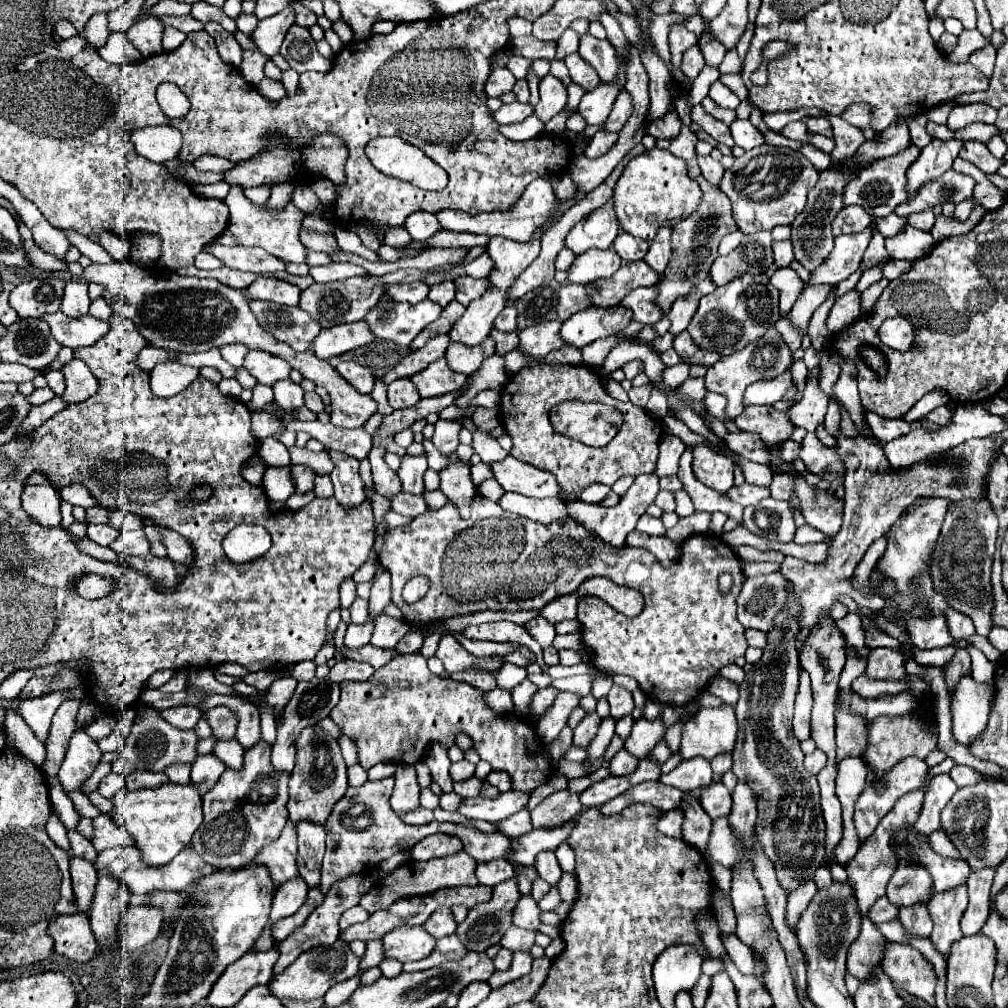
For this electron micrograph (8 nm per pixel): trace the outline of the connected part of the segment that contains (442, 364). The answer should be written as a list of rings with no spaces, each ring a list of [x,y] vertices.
[[[440,359],[430,363],[424,371],[412,375],[410,379],[416,385],[420,397],[438,397],[460,389],[468,377],[464,377],[462,373],[452,373],[452,369],[448,369],[448,363]]]

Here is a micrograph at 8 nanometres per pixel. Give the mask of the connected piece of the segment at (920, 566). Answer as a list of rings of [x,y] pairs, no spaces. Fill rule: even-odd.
[[[920,497],[920,501],[908,508],[886,533],[888,547],[876,565],[876,571],[890,579],[896,587],[896,593],[880,595],[886,601],[896,601],[896,611],[900,613],[900,617],[904,617],[906,629],[918,649],[934,649],[954,643],[946,621],[946,611],[950,609],[950,605],[948,601],[944,601],[944,595],[936,593],[932,577],[928,577],[928,553],[932,553],[932,545],[936,545],[938,541],[944,515],[946,499]]]

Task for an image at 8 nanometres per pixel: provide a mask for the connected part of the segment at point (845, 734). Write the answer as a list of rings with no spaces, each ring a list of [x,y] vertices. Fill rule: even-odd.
[[[836,715],[836,765],[844,757],[860,757],[868,751],[868,721],[860,715]]]

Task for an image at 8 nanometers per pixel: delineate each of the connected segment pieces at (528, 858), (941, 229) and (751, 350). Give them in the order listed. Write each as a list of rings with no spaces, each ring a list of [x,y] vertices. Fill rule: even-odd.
[[[572,819],[568,825],[562,825],[560,829],[532,829],[530,833],[512,839],[514,855],[510,855],[508,859],[518,865],[534,865],[538,853],[556,851],[560,843],[566,843],[574,827],[576,827],[576,819]]]
[[[976,207],[974,211],[972,211],[972,215],[970,215],[970,219],[968,221],[964,221],[964,223],[960,223],[960,221],[956,221],[954,217],[952,219],[948,219],[948,217],[944,217],[944,215],[940,215],[938,219],[936,219],[936,223],[934,223],[934,227],[932,227],[932,237],[936,239],[936,241],[942,241],[942,239],[946,239],[946,237],[950,237],[950,235],[960,235],[960,233],[968,233],[968,231],[972,231],[978,223],[980,223],[980,219],[982,219],[982,215],[984,215],[986,211],[984,211],[984,207]]]
[[[776,327],[768,329],[768,333],[764,333],[764,337],[760,337],[760,341],[752,341],[752,345],[746,345],[744,349],[738,349],[736,353],[722,357],[718,363],[714,363],[712,367],[708,367],[704,379],[706,379],[706,389],[720,393],[728,399],[726,405],[726,413],[730,417],[738,417],[744,411],[744,391],[750,383],[760,381],[760,379],[774,379],[780,373],[784,373],[792,363],[792,353],[788,349],[788,345],[784,343],[782,335],[776,331]]]

